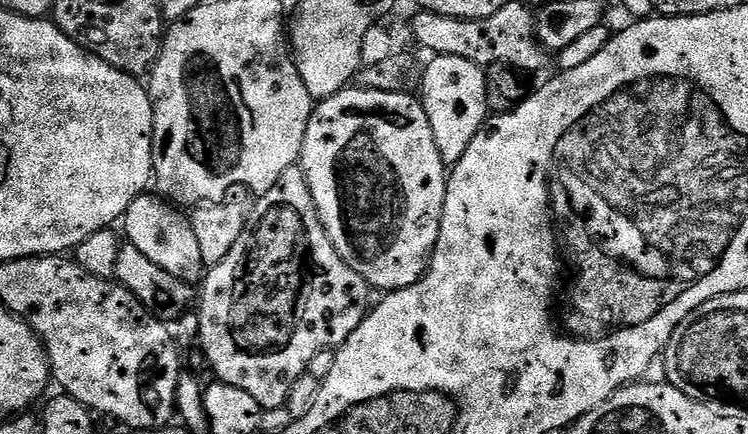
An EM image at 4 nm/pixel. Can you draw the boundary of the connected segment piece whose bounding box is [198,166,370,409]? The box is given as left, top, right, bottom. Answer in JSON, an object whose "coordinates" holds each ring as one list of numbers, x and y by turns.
{"coordinates":[[297,166,286,170,286,174,282,174,282,178,278,178,275,186,266,190,257,200,260,201,247,213,244,221,244,233,242,238,238,238,238,242,234,242,234,250,230,250,230,254,226,254,226,258,222,258,222,262,211,265,203,277,202,287,204,286,204,289,198,292,198,304,200,300,198,344,204,347,204,356,208,359,209,366,216,371,215,379,219,383,238,386,238,390,246,390,246,394,251,394,264,409,282,408,288,403,288,395,291,387,294,386,294,382,297,382,298,378,302,378,307,373,310,358,314,358,314,354,318,354,327,348,339,349,340,345,348,341,350,334,354,334,354,330,358,330,361,322,368,317,370,285,362,278,362,274,354,271,340,257,338,250,334,250,334,242,330,242,330,238,320,221,318,210,314,206,314,198,310,194,310,186,306,182,306,174,303,168]]}

